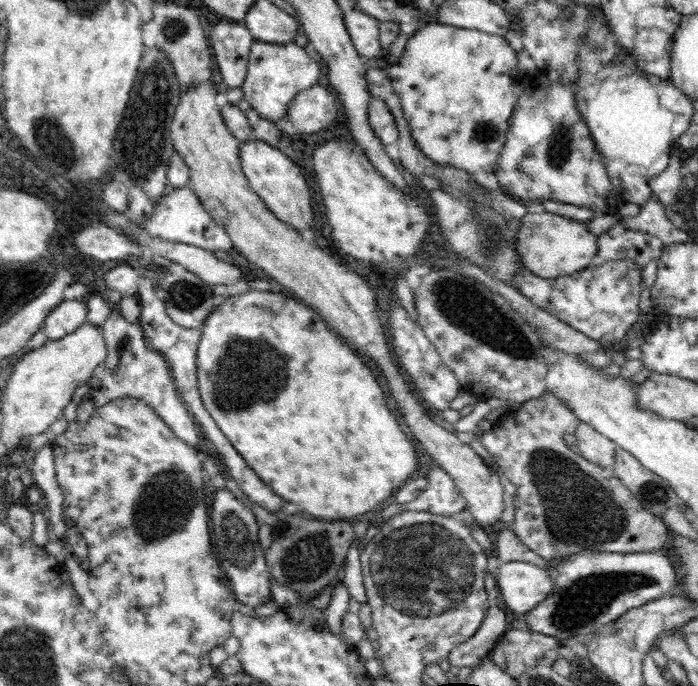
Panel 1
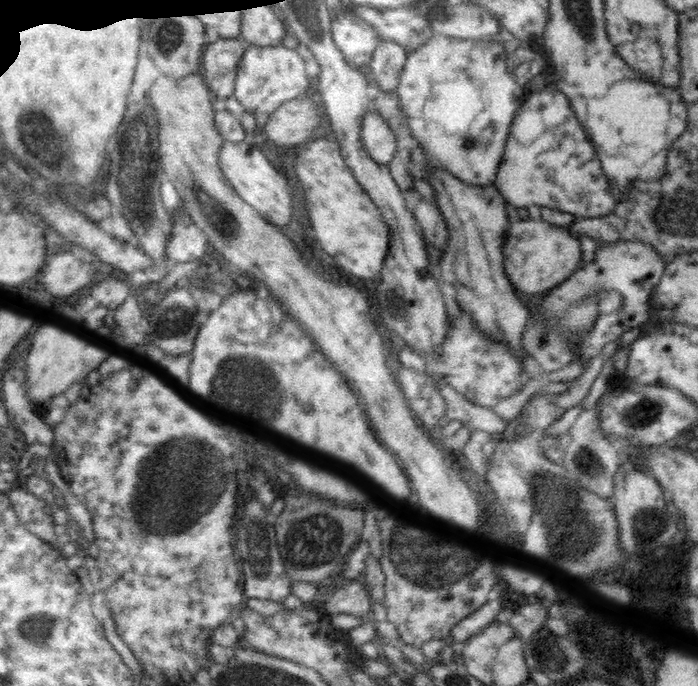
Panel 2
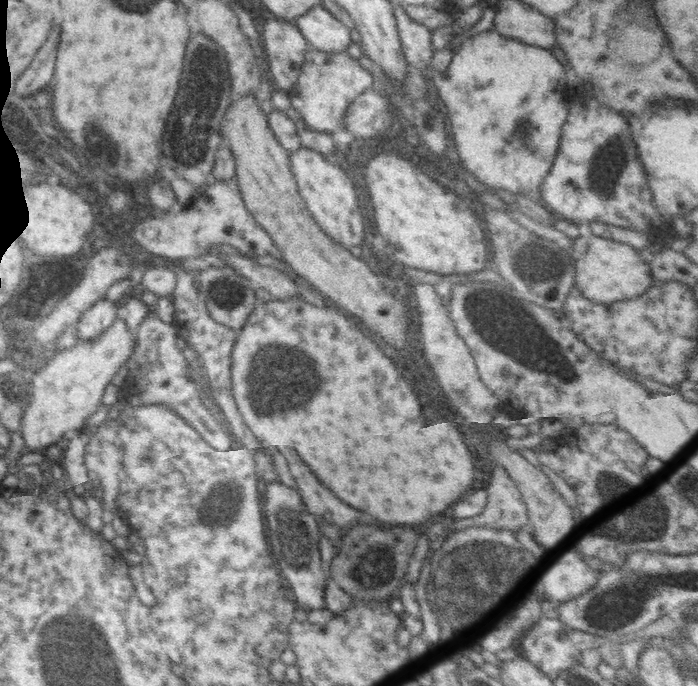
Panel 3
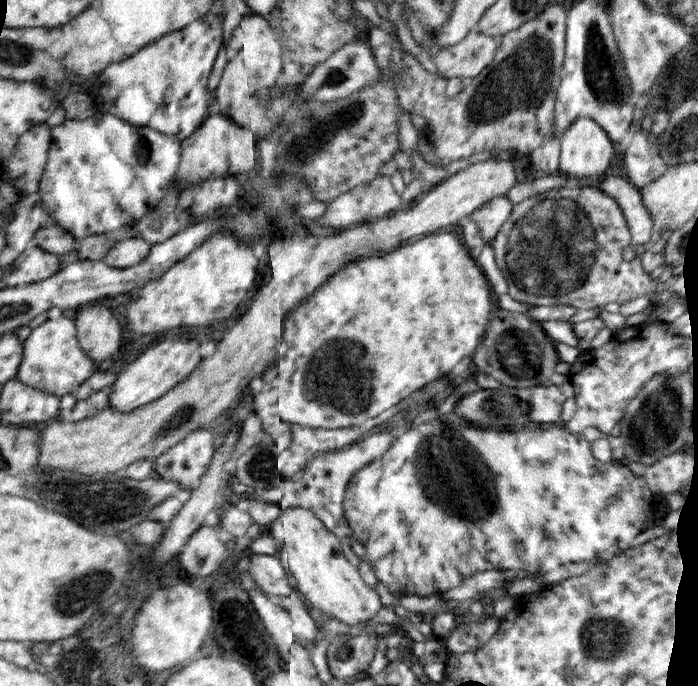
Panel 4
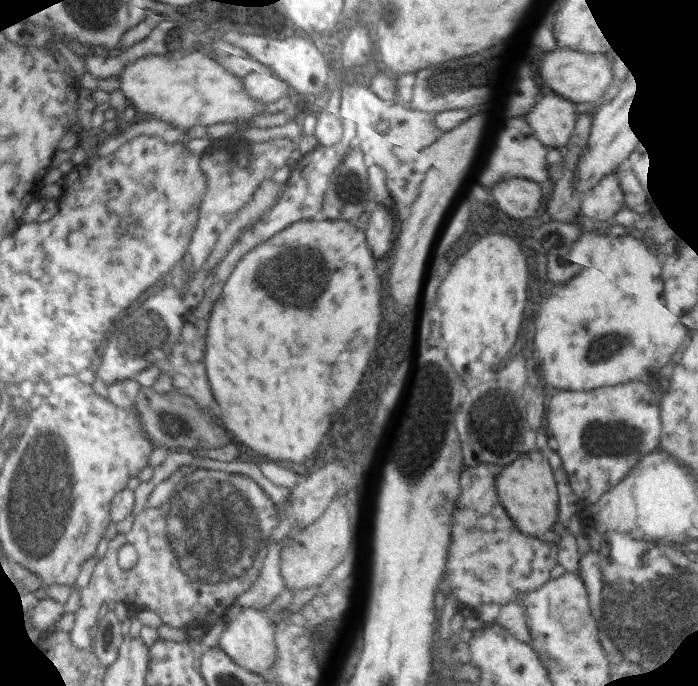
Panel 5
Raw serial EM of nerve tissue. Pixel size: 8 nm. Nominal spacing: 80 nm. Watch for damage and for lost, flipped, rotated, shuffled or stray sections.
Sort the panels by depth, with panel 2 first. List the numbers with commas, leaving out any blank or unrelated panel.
2, 4, 1, 3, 5

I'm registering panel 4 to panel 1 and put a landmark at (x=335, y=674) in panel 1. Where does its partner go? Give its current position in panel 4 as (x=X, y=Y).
(x=636, y=348)

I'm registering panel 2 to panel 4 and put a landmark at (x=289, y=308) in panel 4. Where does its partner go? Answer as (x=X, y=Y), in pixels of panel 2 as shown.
(x=308, y=329)

